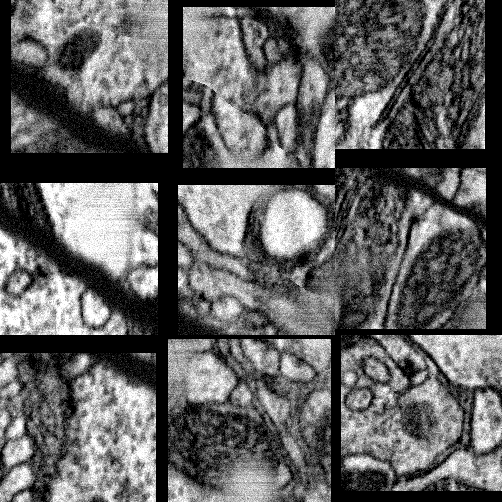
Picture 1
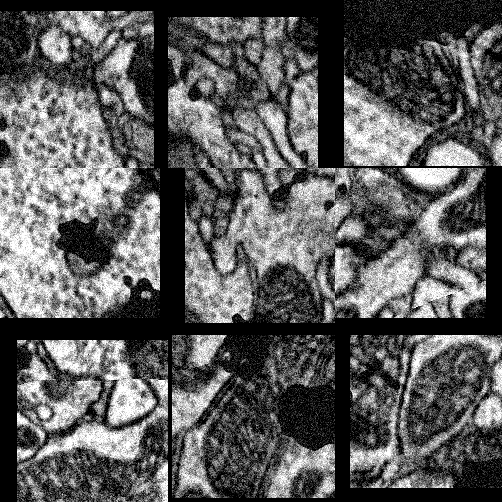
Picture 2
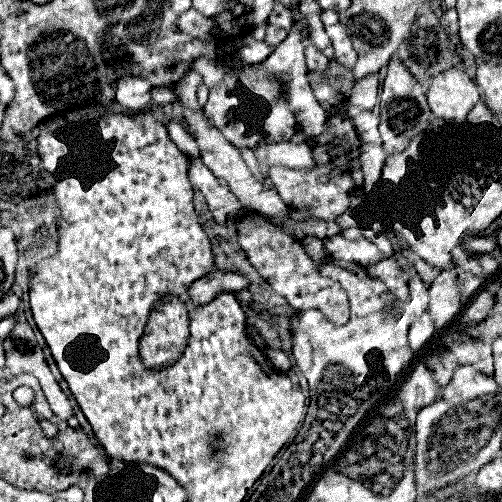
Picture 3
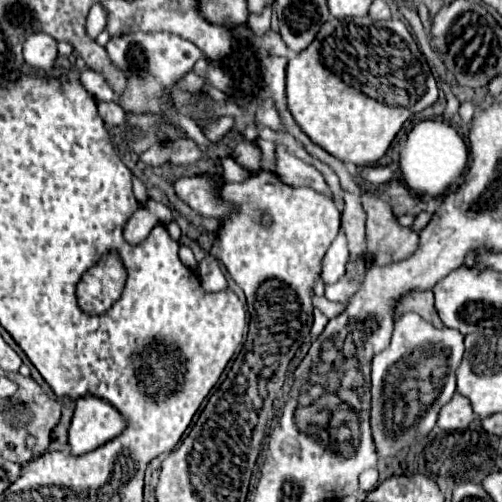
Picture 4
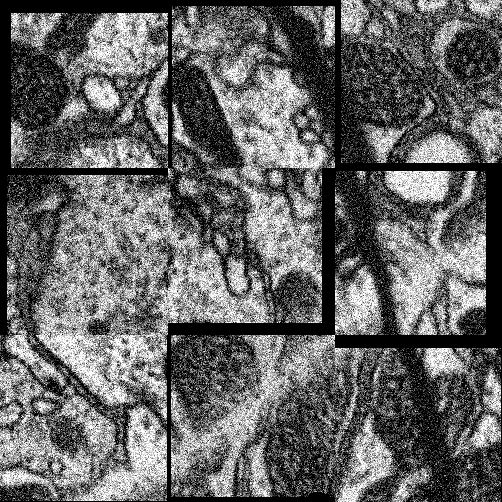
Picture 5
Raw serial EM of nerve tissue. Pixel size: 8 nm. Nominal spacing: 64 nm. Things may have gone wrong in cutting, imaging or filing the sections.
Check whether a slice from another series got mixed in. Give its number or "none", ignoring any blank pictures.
none

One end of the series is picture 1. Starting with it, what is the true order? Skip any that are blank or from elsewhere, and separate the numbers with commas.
1, 5, 2, 4, 3

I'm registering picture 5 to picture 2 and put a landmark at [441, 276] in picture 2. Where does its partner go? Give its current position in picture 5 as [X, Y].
[473, 273]

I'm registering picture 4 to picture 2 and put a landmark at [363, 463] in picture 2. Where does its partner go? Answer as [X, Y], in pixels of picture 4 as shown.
[337, 478]

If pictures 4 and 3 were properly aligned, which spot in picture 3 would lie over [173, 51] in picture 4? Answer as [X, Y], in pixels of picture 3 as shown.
[272, 123]

